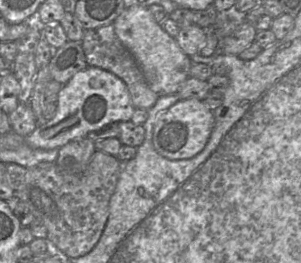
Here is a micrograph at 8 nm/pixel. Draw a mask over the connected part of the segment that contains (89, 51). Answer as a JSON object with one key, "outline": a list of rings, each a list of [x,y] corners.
{"outline":[[[113,23],[85,30],[81,45],[88,66],[104,69],[124,81],[135,108],[149,110],[154,106],[159,96],[149,87],[134,57],[117,37]]]}

